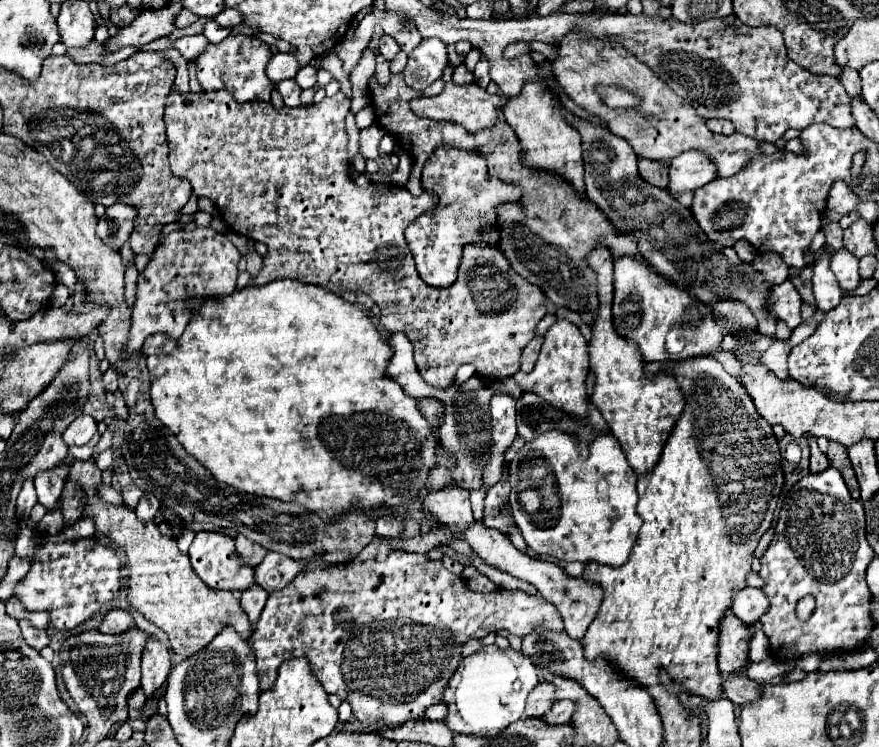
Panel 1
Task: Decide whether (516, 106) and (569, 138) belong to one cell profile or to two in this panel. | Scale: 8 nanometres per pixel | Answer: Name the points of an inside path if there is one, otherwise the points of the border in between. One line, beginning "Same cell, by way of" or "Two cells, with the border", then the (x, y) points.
Same cell, by way of (542, 119)

